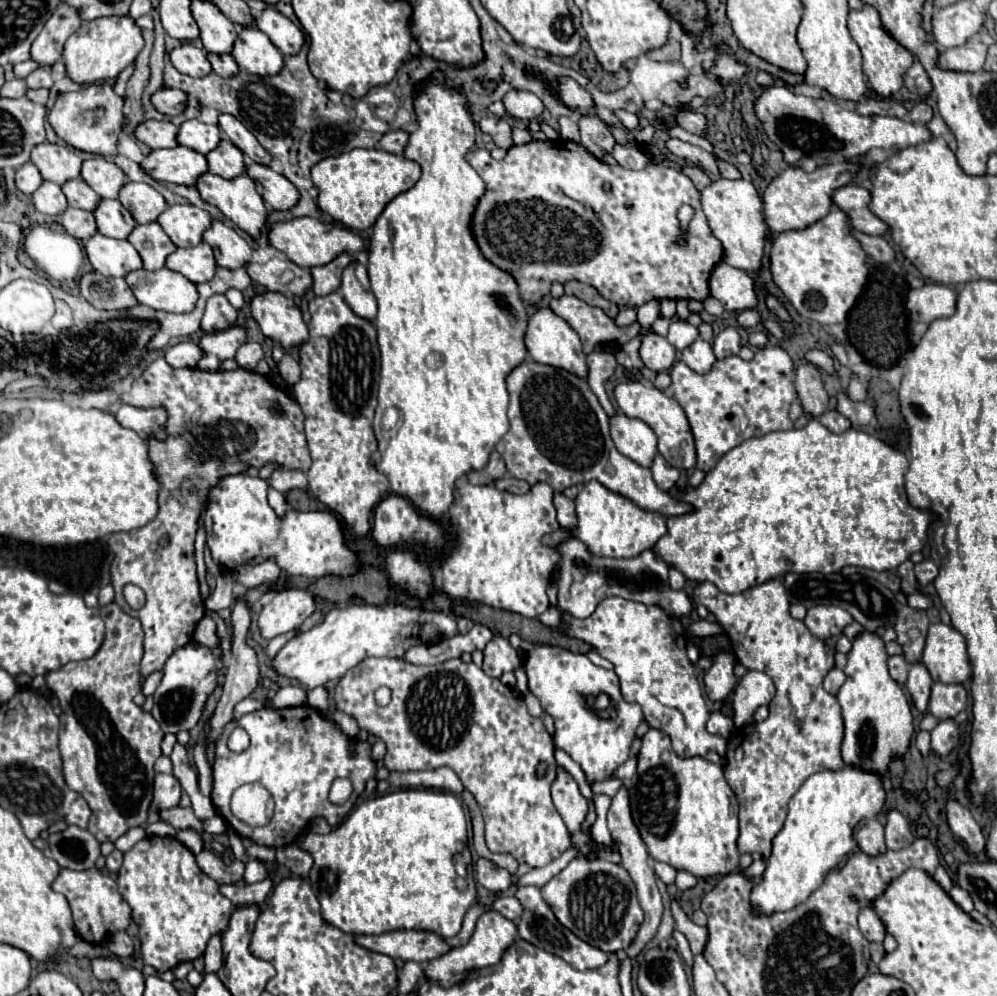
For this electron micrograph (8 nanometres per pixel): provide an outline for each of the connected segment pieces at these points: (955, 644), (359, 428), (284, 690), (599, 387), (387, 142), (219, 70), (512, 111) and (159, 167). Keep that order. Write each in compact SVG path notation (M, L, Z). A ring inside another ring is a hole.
M935 623L929 627L923 659L933 681L963 683L971 675L965 639L951 625Z
M339 291L325 297L313 297L309 301L309 339L299 347L301 379L293 385L293 393L305 415L305 437L311 453L311 467L307 471L309 491L329 505L353 531L353 535L369 533L369 519L373 505L391 493L389 479L371 465L371 455L377 451L377 439L373 433L373 413L377 407L377 389L381 379L377 333L369 319L363 319L351 311Z
M299 685L281 687L275 693L275 697L273 697L273 705L277 709L281 709L281 707L293 707L293 705L303 705L305 701L307 701L307 693Z
M595 351L595 353L589 353L587 355L587 367L589 367L589 373L587 373L587 383L591 385L593 393L597 393L603 409L607 411L607 415L613 415L615 409L613 405L609 405L609 399L605 395L605 389L603 389L603 383L611 377L611 373L615 371L617 367L617 361L611 353L601 353L601 351Z
M389 131L381 137L379 141L379 147L387 153L393 153L393 155L401 155L403 153L403 147L407 143L407 133L405 131Z
M207 53L207 59L209 59L213 71L215 71L217 75L221 75L221 77L231 77L231 75L237 73L237 69L239 69L237 63L233 61L233 57L227 55L227 53L223 53L223 55Z
M511 89L509 93L505 93L503 105L509 115L523 119L523 121L537 119L543 111L543 103L533 93L521 91L521 89Z
M181 145L175 149L153 149L139 165L155 181L179 185L195 185L195 179L207 171L205 157Z

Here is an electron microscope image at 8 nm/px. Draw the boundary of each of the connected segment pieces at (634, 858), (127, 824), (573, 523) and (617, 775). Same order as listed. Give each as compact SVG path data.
M621 785L621 789L617 791L617 795L611 799L611 807L609 807L609 813L607 813L607 825L609 825L609 831L611 831L611 837L613 841L617 843L617 849L621 853L621 865L629 871L635 887L637 887L637 897L639 897L639 905L645 913L645 921L637 933L637 937L633 939L631 947L627 949L627 955L629 957L637 957L639 951L653 939L653 935L657 933L657 927L661 923L661 913L663 913L663 903L661 903L661 895L657 891L657 879L655 879L655 871L649 863L649 853L647 853L647 845L637 829L637 825L633 823L633 817L631 817L631 807L629 807L629 793L627 793L627 787Z
M112 602L100 609L105 622L105 639L99 651L85 661L67 663L61 671L47 673L47 685L57 695L63 715L61 715L61 729L59 729L59 751L63 757L63 775L67 785L81 793L83 799L89 803L93 815L89 819L89 831L97 837L99 843L103 841L117 841L127 829L135 825L147 823L147 813L153 797L153 763L161 755L161 739L163 731L153 721L151 713L141 711L133 703L133 695L141 691L139 683L139 661L143 655L143 631L141 623L135 617L129 617L122 609Z
M557 493L555 499L555 509L557 509L557 521L563 529L575 529L577 527L577 513L575 513L575 505L573 499L567 499L565 495Z
M638 754L631 756L623 765L619 765L613 773L611 773L611 777L613 779L621 779L621 781L627 781L627 779L631 779L633 777L633 773L635 773L635 767L637 767L638 763Z

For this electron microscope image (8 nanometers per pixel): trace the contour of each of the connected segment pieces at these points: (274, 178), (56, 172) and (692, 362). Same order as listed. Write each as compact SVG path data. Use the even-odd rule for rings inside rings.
M251 163L247 165L245 173L255 181L257 193L263 197L265 203L271 205L271 209L285 211L299 201L299 191L295 189L295 185L281 173L269 169L267 165Z
M49 141L33 147L31 161L35 163L43 179L53 181L57 185L73 177L79 177L81 171L81 159L77 157L75 151L61 145L53 145Z
M699 337L695 343L691 343L687 349L683 349L681 355L683 355L683 357L681 357L683 363L687 363L687 365L689 365L695 373L699 373L699 375L709 373L711 367L713 367L713 363L717 361L715 355L713 355L711 343L703 341L701 337Z

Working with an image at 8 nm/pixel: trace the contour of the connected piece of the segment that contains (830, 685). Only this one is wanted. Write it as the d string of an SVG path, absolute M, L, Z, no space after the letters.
M833 667L833 669L827 673L827 677L825 677L825 681L823 681L823 687L825 687L825 691L829 691L831 695L835 695L835 693L839 691L839 687L843 685L843 681L845 681L845 673L843 673L841 669Z

